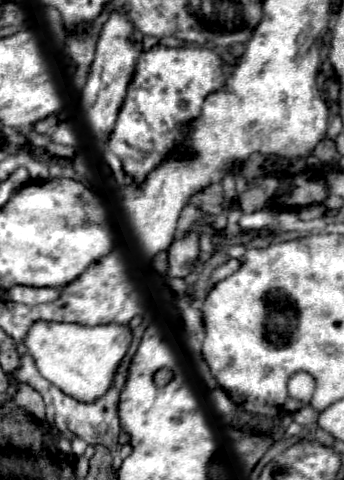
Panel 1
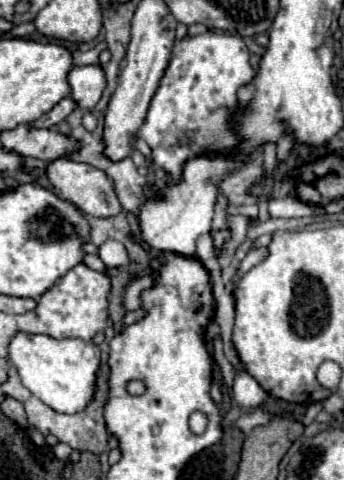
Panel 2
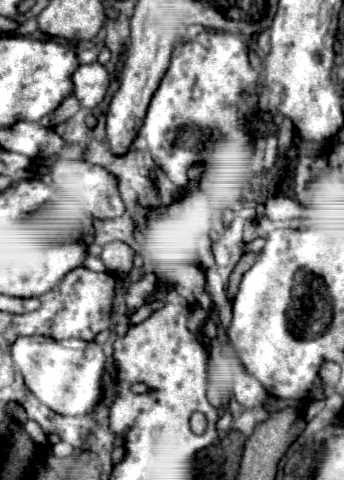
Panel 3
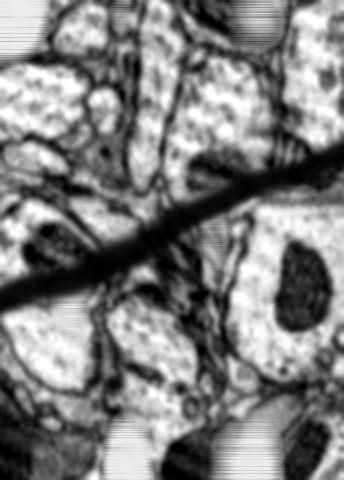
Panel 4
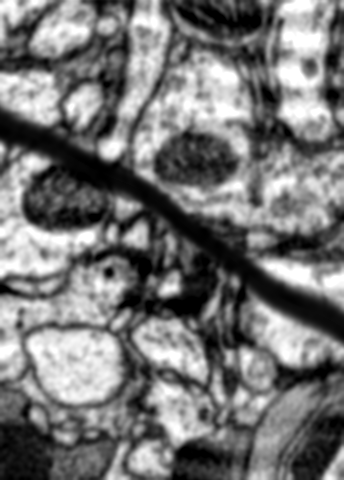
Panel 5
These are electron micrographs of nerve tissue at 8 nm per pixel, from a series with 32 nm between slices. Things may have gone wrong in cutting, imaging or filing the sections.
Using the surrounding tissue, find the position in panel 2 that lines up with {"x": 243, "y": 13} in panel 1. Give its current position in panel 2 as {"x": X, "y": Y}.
{"x": 263, "y": 5}

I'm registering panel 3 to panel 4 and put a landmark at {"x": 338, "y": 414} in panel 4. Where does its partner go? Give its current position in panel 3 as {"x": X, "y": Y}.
{"x": 343, "y": 425}

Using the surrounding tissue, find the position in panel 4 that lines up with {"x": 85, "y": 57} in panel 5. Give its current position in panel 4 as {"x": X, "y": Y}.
{"x": 103, "y": 58}

